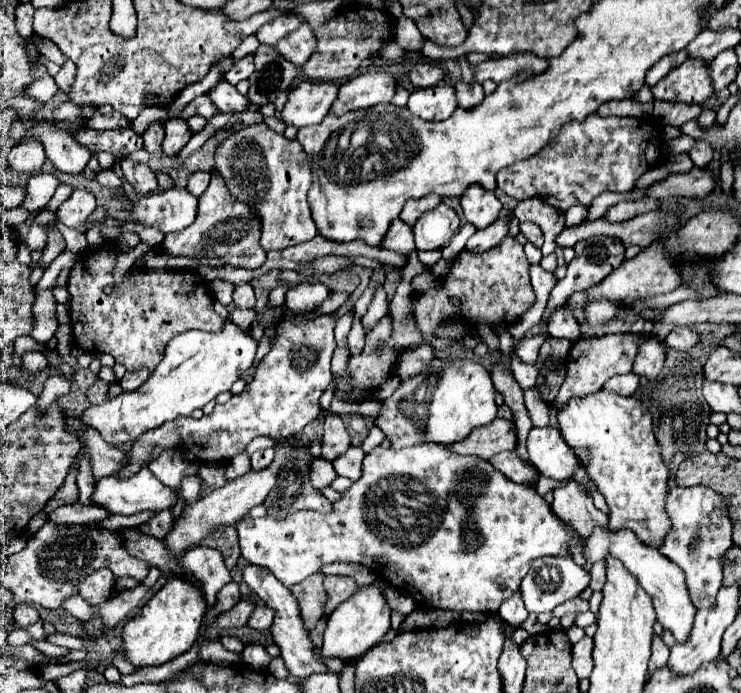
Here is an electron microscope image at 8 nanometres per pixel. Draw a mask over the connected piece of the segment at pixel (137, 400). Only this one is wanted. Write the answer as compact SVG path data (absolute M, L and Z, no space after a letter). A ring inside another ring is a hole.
M227 320L223 330L217 334L189 330L167 344L161 364L139 390L121 392L113 400L87 408L81 414L81 420L99 430L101 436L115 446L133 442L143 432L159 428L163 422L175 420L177 416L189 416L195 408L203 408L217 394L227 392L231 384L251 368L255 354L257 340L253 330L243 330L231 320Z

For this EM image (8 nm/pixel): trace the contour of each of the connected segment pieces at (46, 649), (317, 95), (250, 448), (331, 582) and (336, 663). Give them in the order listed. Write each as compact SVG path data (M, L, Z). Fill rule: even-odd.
M35 640L31 642L31 645L44 653L46 656L60 657L69 654L70 650L64 647L53 645L46 640Z
M311 80L299 84L289 92L289 98L281 112L285 124L295 128L321 124L337 100L337 90L339 84L319 84Z
M260 436L253 439L246 448L247 455L252 456L253 452L264 450L266 448L271 448L274 445L274 440L270 437Z
M325 576L323 586L327 592L323 618L327 618L335 610L335 606L339 606L343 600L347 600L353 594L353 590L357 590L355 580L349 576Z
M314 648L314 654L317 658L319 658L330 670L333 672L337 672L337 674L341 674L343 669L343 661L339 658L325 658L320 653L320 648ZM341 666L341 667L340 667Z

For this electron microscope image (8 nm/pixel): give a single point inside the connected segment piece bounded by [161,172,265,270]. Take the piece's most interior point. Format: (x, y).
(219, 217)

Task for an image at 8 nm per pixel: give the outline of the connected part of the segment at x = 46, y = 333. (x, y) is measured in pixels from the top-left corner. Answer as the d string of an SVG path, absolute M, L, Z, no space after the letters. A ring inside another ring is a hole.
M69 250L61 252L61 254L49 264L49 268L47 268L45 274L43 274L43 278L41 278L39 284L35 286L35 290L37 290L37 300L35 300L35 304L33 304L33 314L35 314L35 318L33 318L33 330L29 332L29 336L31 336L33 340L41 342L41 344L45 344L49 338L53 338L53 336L55 336L55 330L57 330L57 326L59 326L59 324L57 324L57 318L55 318L55 306L57 306L57 302L55 302L55 298L53 298L51 288L55 286L55 280L57 280L57 276L61 274L61 270L63 270L65 266L73 266L75 260L77 260L77 254L73 254L73 252L69 252Z

